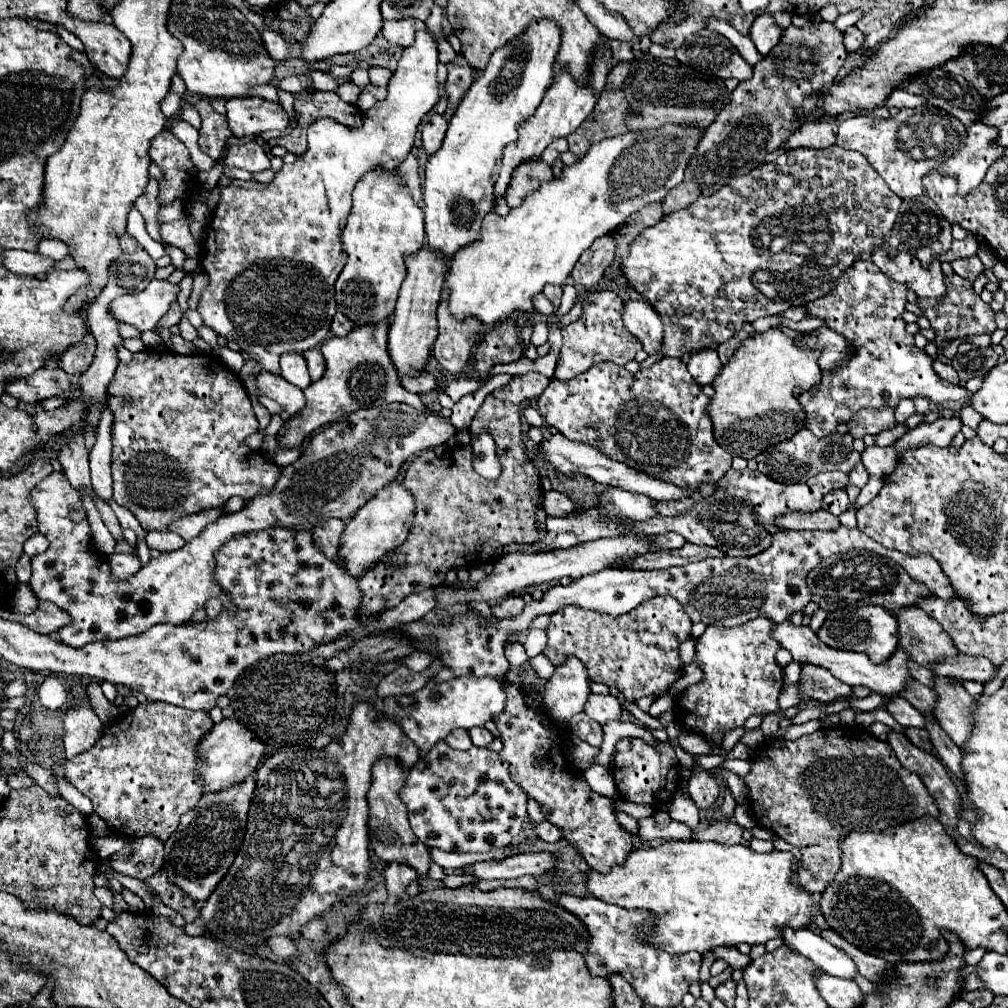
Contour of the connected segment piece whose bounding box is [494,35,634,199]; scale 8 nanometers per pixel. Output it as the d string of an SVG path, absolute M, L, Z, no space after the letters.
M602 35L602 43L606 43L606 47L610 49L610 59L604 59L604 53L598 51L598 55L594 55L594 63L590 65L590 81L588 83L578 83L568 71L560 71L558 79L554 79L552 87L548 89L548 93L544 95L542 103L538 105L538 109L534 111L534 115L530 119L526 119L526 123L522 123L522 127L518 127L518 139L510 145L506 145L506 151L502 151L502 169L500 169L500 177L496 181L496 199L502 199L506 193L506 187L510 183L512 171L528 159L536 159L542 155L542 151L556 139L556 137L568 137L594 109L598 95L602 93L604 85L606 85L606 77L612 71L614 65L622 63L622 61L632 61L634 59L634 49L630 47L630 43L618 43L616 39L606 39Z

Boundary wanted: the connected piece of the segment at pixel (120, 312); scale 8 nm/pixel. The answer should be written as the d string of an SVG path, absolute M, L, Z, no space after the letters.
M152 279L144 291L114 299L110 313L120 323L128 323L144 333L158 325L162 315L168 311L168 305L176 301L176 295L178 285L172 285L166 279Z

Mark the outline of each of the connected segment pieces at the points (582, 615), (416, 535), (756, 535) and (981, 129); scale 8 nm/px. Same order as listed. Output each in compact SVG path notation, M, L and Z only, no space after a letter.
M656 597L642 605L638 605L630 615L610 617L610 615L598 615L594 611L584 611L576 607L566 607L550 617L550 625L546 627L548 645L542 651L552 665L560 665L566 655L578 657L592 681L606 683L610 687L616 687L628 701L638 701L644 695L660 695L664 693L672 683L676 683L682 675L682 661L678 657L678 645L690 637L692 621L682 611L682 605L674 597Z
M540 373L516 375L512 379L512 383L492 391L484 399L480 409L476 411L476 415L472 419L472 427L470 427L472 433L476 435L480 431L490 431L490 435L498 437L496 455L502 465L500 479L488 481L488 479L478 477L478 473L472 467L472 449L470 447L456 447L454 451L450 451L444 457L436 457L432 449L426 449L414 461L410 461L402 483L414 495L416 519L412 523L408 539L398 549L390 551L382 563L374 565L358 579L360 589L364 593L362 603L364 603L366 613L382 613L386 609L396 607L406 595L410 595L414 591L424 591L424 589L442 585L446 571L450 571L452 567L462 567L462 565L482 567L486 561L488 563L496 561L498 551L508 543L534 543L540 539L540 531L536 527L536 511L542 507L540 505L542 487L540 487L538 469L528 461L524 443L520 439L520 435L522 435L520 409L528 397L538 397L548 387L548 383L550 383L550 379Z
M730 469L716 483L718 491L714 491L710 499L696 499L698 507L694 507L694 511L686 511L686 515L676 515L676 517L656 515L656 519L646 519L642 523L630 523L630 519L620 519L620 523L622 527L626 527L626 531L636 529L638 533L644 535L676 531L688 543L718 547L730 557L752 557L768 549L772 543L772 535L780 531L780 527L776 527L774 523L778 515L786 515L792 511L814 513L822 507L822 499L826 493L834 489L846 489L846 485L848 485L848 475L842 471L828 471L822 475L814 475L814 479L810 481L786 485L772 481L760 471Z
M974 123L966 131L966 143L956 151L956 155L932 169L942 175L954 175L958 179L958 195L968 195L976 189L992 161L1004 153L1004 147L996 145L998 131L994 131L994 127Z

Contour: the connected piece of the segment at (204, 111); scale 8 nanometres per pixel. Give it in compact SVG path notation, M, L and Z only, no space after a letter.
M188 95L186 101L190 105L196 107L196 111L202 117L202 127L200 127L200 139L198 145L200 149L212 159L218 161L222 149L226 147L228 139L232 137L232 133L228 131L228 123L226 117L216 113L210 105L210 99L198 99L196 95Z

